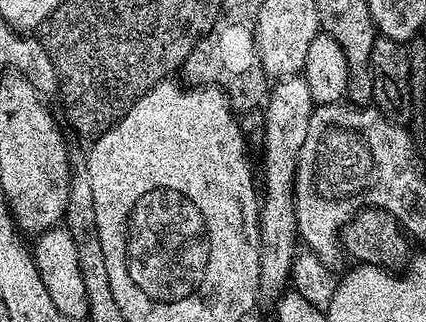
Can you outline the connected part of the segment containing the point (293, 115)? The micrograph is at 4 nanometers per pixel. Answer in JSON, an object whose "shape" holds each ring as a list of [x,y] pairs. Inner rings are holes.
{"shape":[[[302,76],[280,78],[270,87],[263,114],[263,178],[261,174],[261,205],[259,207],[259,289],[264,295],[278,295],[288,285],[291,263],[297,253],[295,228],[295,161],[299,159],[301,144],[305,144],[305,132],[309,132],[309,116],[313,103],[309,96],[309,84]]]}

